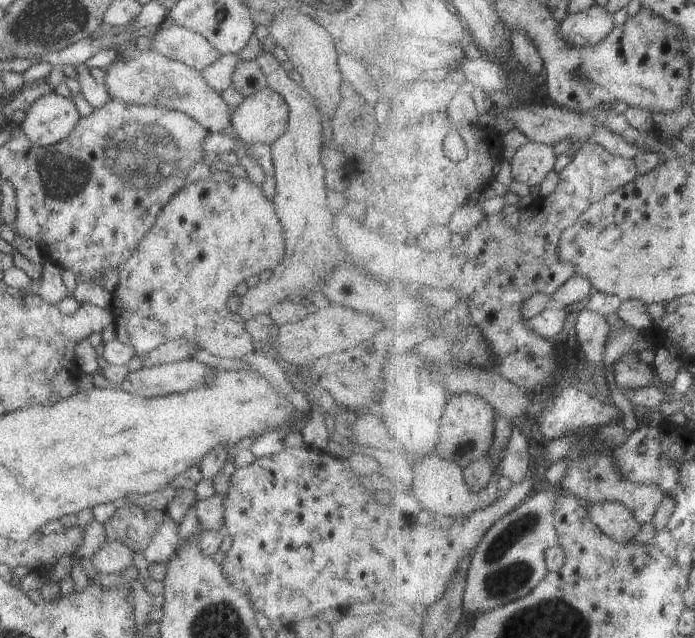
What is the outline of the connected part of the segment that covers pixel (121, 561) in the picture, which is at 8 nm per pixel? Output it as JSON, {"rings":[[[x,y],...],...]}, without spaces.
{"rings":[[[104,542],[94,555],[93,561],[99,572],[104,574],[120,574],[134,564],[134,554],[121,542]]]}

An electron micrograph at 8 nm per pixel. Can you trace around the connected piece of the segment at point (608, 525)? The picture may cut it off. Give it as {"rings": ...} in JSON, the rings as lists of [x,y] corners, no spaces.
{"rings":[[[610,497],[600,504],[590,505],[589,514],[605,533],[614,537],[614,540],[634,541],[642,528],[642,523],[628,506]]]}

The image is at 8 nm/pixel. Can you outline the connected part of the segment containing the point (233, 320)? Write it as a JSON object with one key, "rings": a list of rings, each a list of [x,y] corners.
{"rings":[[[242,177],[228,178],[225,181],[216,181],[215,178],[196,181],[187,185],[182,190],[178,191],[170,202],[166,204],[164,210],[160,212],[154,228],[140,240],[140,244],[136,247],[136,250],[132,253],[132,256],[126,260],[126,264],[119,269],[118,272],[118,286],[111,294],[111,304],[109,311],[113,314],[113,322],[115,330],[117,332],[117,339],[124,344],[128,344],[131,348],[134,348],[135,354],[145,355],[152,352],[158,345],[171,340],[178,340],[184,338],[184,340],[190,340],[190,342],[196,342],[200,344],[200,348],[206,350],[214,356],[232,359],[232,358],[244,358],[247,354],[255,351],[254,338],[246,330],[244,321],[236,313],[228,310],[226,302],[228,298],[235,294],[235,290],[240,284],[245,284],[248,278],[252,276],[258,276],[266,270],[274,270],[278,266],[278,262],[282,260],[284,256],[284,237],[282,236],[282,226],[278,222],[278,217],[275,213],[274,203],[262,193],[262,189],[256,184],[252,183],[248,178]]]}

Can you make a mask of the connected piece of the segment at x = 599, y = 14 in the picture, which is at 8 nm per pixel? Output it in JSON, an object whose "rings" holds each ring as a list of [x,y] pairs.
{"rings":[[[597,3],[584,12],[567,15],[562,23],[565,40],[582,48],[604,42],[614,30],[614,16]]]}

